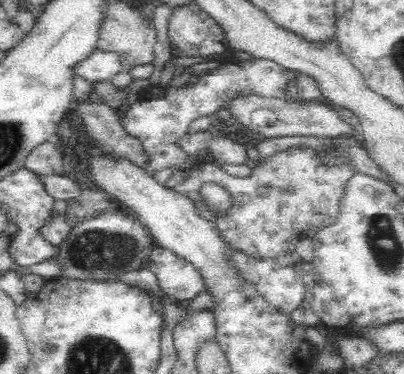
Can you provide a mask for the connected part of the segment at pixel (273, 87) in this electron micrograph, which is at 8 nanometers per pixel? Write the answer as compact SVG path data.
M251 58L245 62L227 62L219 64L215 70L207 72L205 76L199 76L197 80L189 82L187 88L165 88L165 98L151 98L145 102L137 102L129 108L127 116L121 120L129 134L139 136L143 144L147 146L147 152L151 154L151 168L149 174L155 174L155 170L179 164L183 168L187 164L187 152L183 152L175 142L185 136L187 124L191 124L199 116L215 118L215 112L221 108L229 108L235 100L243 100L249 96L255 98L285 98L287 84L295 82L299 76L299 70L285 68L275 60L267 58Z

